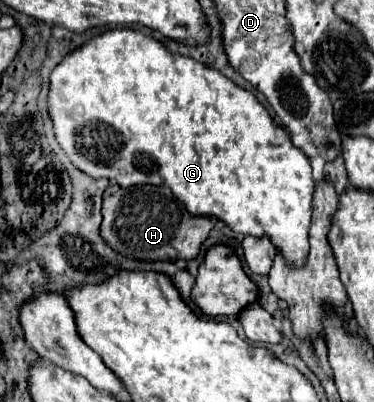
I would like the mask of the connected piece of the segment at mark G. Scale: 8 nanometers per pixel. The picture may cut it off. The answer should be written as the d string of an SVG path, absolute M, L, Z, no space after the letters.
M122 27L122 29L108 29L92 39L88 39L84 45L76 47L64 59L52 69L50 73L50 89L48 89L48 113L54 125L54 135L62 151L70 157L74 167L78 167L82 173L90 175L92 179L106 177L110 183L116 183L120 187L132 187L132 185L166 185L184 205L190 213L198 217L218 217L224 221L232 231L244 233L244 235L254 235L262 237L264 233L270 237L270 241L276 245L278 251L292 263L292 265L302 265L306 261L308 253L308 229L310 229L310 215L312 215L312 193L314 193L314 179L312 179L312 169L308 157L294 147L290 141L290 135L278 127L270 113L262 107L262 103L256 101L256 97L234 85L228 77L218 73L212 67L206 67L200 61L194 61L184 55L172 55L156 37L144 35L138 29Z

